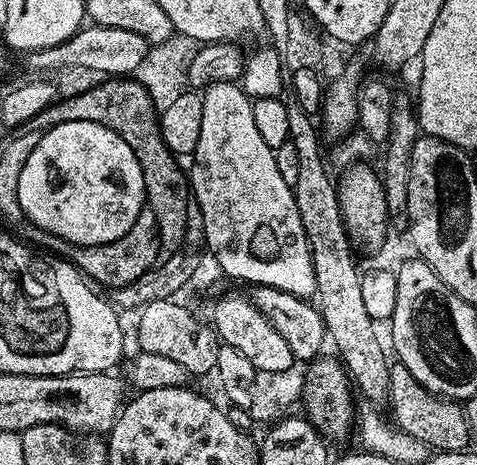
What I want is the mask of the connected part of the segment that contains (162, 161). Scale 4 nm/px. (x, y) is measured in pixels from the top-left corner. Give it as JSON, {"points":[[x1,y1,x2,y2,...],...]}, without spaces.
{"points":[[106,77,95,87,86,87,79,95,70,95,67,99,59,98,45,107,39,115,32,117,31,128,49,129,68,121,92,121,115,131,136,153,140,169,144,173,146,190,146,207,152,213,154,224,158,227,158,245,163,256,176,253,186,241,188,209,192,206,190,181,184,167,181,167,179,156,173,155,164,145,160,133,159,108,144,85,133,77]]}

